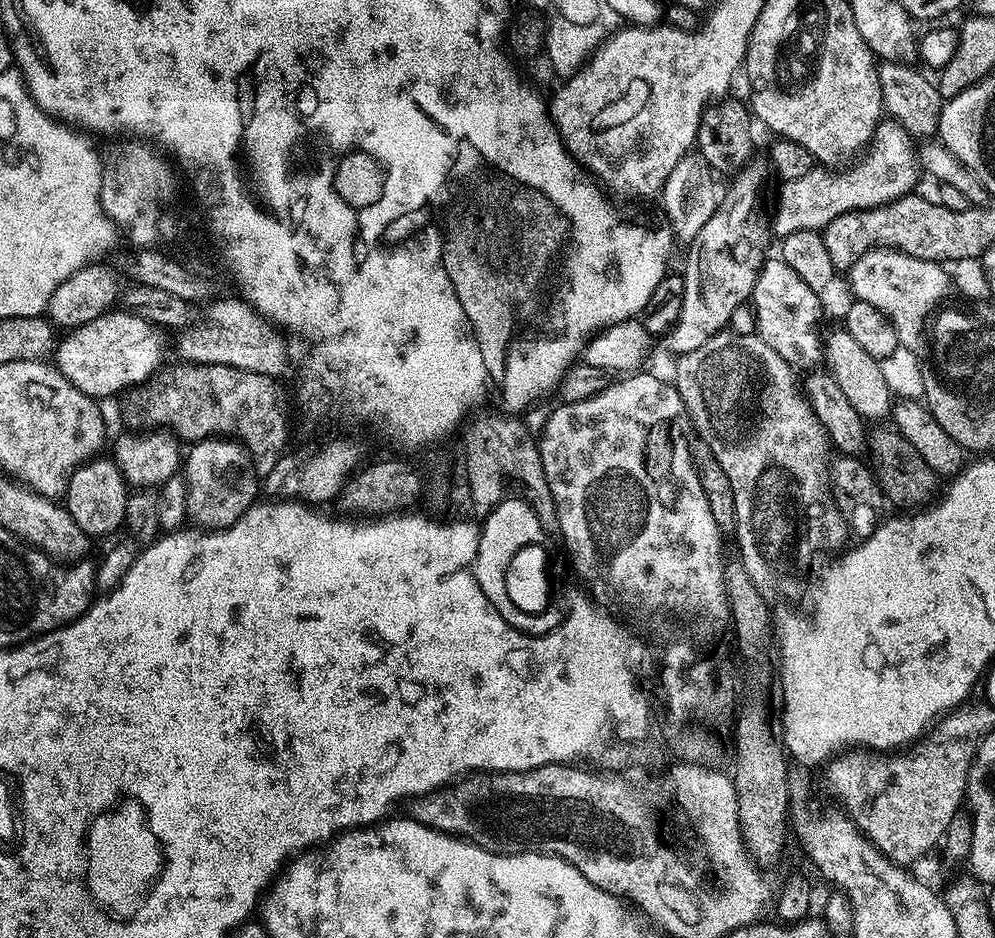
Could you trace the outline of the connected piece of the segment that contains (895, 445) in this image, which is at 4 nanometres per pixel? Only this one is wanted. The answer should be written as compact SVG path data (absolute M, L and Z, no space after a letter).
M884 426L873 427L876 429L873 432L871 429L867 433L866 460L872 475L876 478L877 486L882 490L885 501L889 505L897 504L900 507L897 509L900 510L916 510L927 505L937 491L936 473L930 470L930 466L926 466L926 462L922 462L922 454L918 454L918 450L914 450L914 446L910 446L910 442L906 442L906 438L902 438L902 434L897 432L895 427L880 427Z

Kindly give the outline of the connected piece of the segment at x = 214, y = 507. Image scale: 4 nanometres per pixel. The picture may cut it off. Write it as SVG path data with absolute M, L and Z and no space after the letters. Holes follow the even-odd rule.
M209 438L198 440L187 449L183 461L183 477L188 483L188 520L204 530L223 530L234 524L250 511L261 495L262 484L252 467L250 453L238 440ZM228 476L240 476L240 488L228 481Z

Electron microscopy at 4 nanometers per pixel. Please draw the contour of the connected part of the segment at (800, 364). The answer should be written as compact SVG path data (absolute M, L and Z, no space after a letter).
M779 258L765 259L758 278L754 282L750 307L756 316L755 335L760 336L762 342L766 342L766 346L770 346L770 350L774 350L774 354L778 354L787 364L792 365L793 369L812 370L821 363L822 338L820 334L816 334L816 327L819 326L820 320L822 321L820 293L810 290L810 286L806 286L806 282L802 282L802 278L798 278L798 274L794 274L794 270L790 270L790 266L786 266L784 260Z

